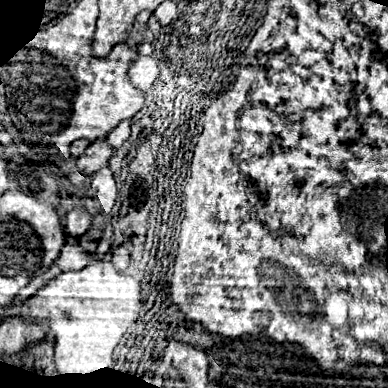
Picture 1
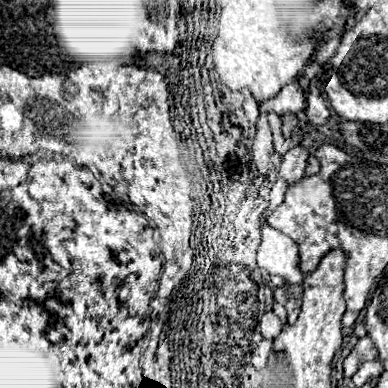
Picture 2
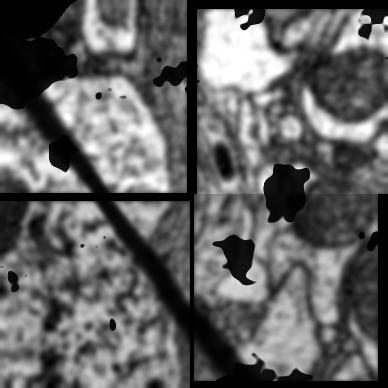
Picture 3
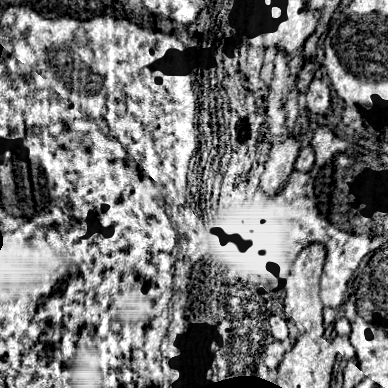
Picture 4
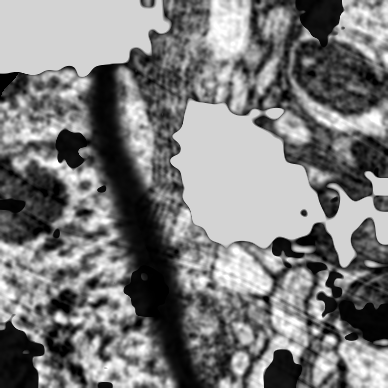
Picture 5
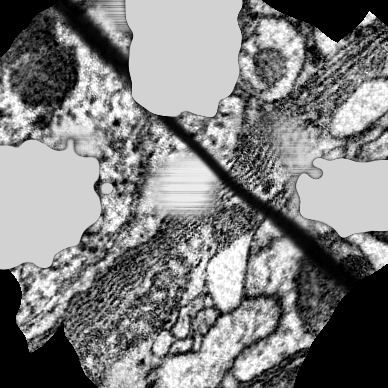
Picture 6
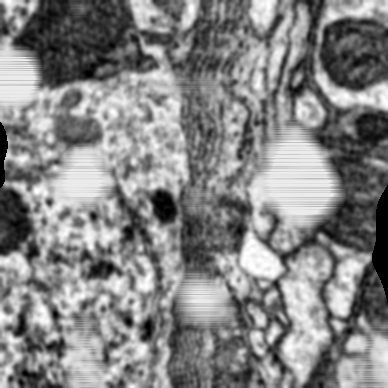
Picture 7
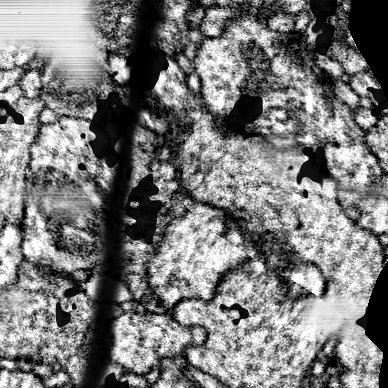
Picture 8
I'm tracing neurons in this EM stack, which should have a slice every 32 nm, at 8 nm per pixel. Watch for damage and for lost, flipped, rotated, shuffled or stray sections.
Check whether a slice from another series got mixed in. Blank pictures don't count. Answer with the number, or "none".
8

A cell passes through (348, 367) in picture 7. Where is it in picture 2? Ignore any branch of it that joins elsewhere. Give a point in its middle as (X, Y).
(363, 351)

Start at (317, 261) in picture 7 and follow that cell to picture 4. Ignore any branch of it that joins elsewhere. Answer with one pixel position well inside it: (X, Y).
(304, 377)

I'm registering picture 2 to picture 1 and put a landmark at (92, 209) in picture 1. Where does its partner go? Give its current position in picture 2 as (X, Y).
(308, 127)

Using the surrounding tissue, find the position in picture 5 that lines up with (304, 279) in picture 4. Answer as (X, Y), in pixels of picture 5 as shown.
(292, 299)

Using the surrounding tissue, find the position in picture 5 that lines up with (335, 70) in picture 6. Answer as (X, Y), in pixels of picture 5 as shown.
(176, 6)

